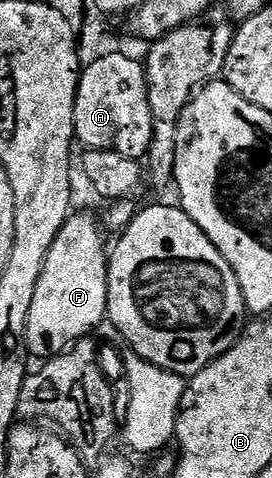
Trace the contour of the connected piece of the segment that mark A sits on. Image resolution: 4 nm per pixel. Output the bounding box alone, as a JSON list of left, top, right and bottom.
[75,54,153,161]

